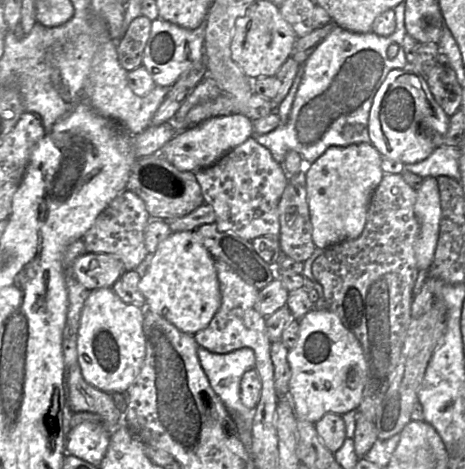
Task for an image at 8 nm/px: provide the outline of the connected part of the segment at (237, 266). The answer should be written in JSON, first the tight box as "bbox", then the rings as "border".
{"bbox":[194,222,277,290],"border":[[[215,222],[194,231],[211,256],[225,262],[247,284],[261,290],[277,278],[274,267],[263,261],[250,241],[220,231]]]}

